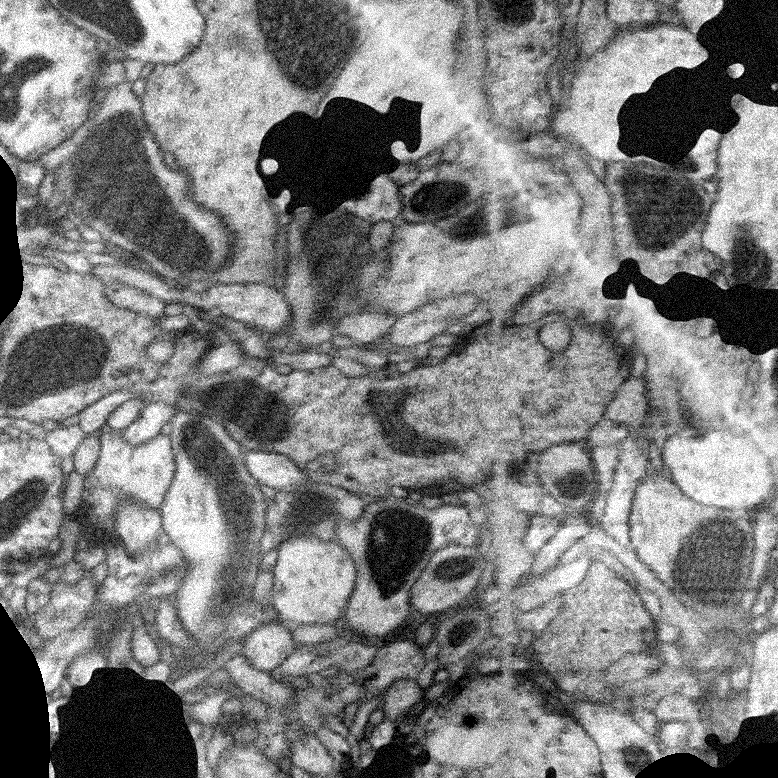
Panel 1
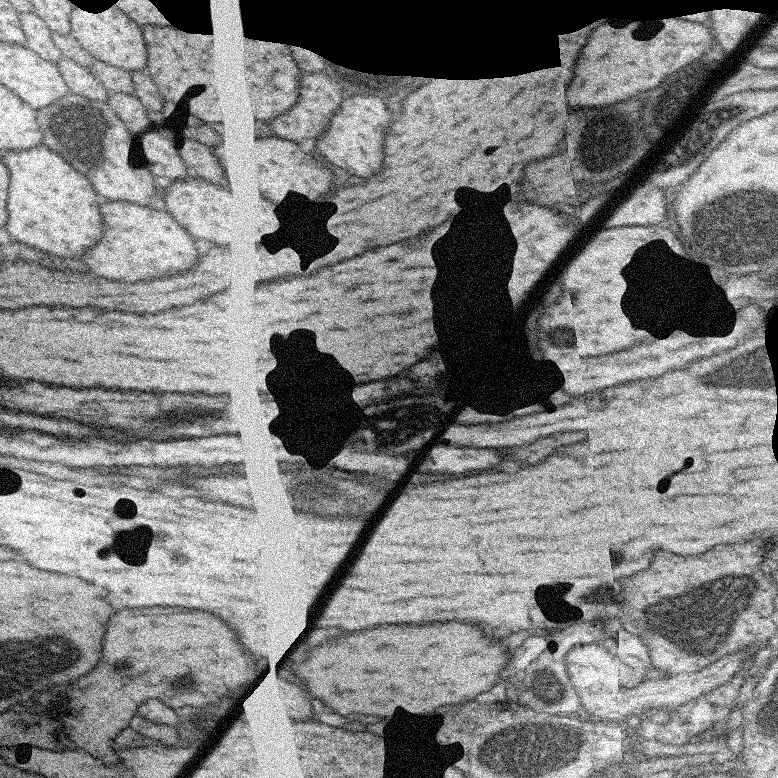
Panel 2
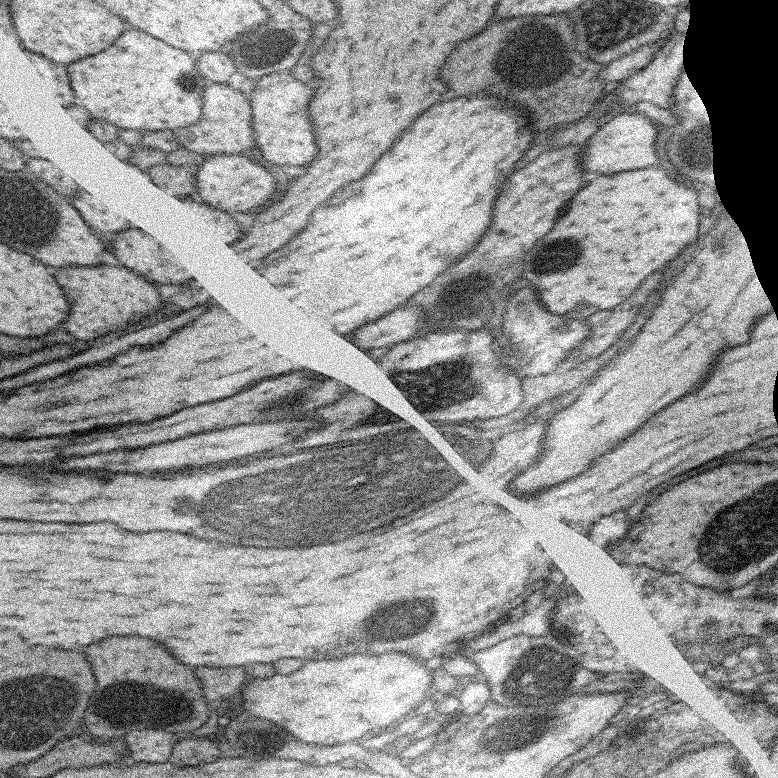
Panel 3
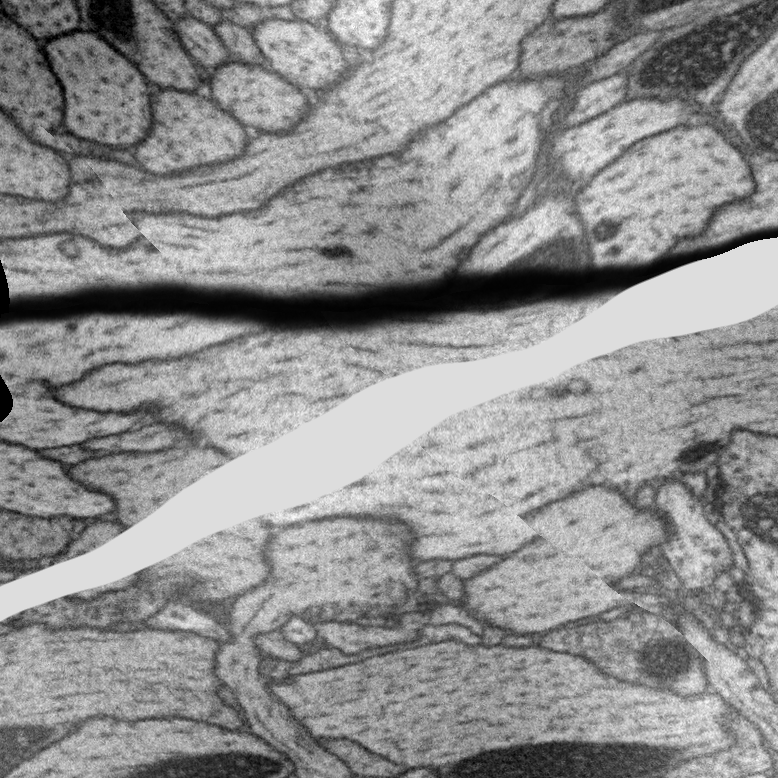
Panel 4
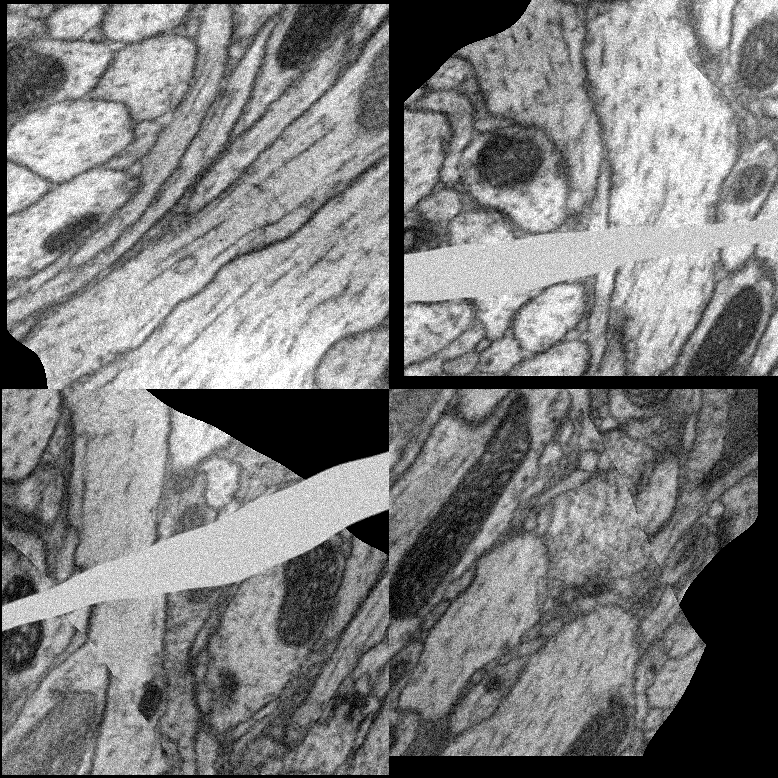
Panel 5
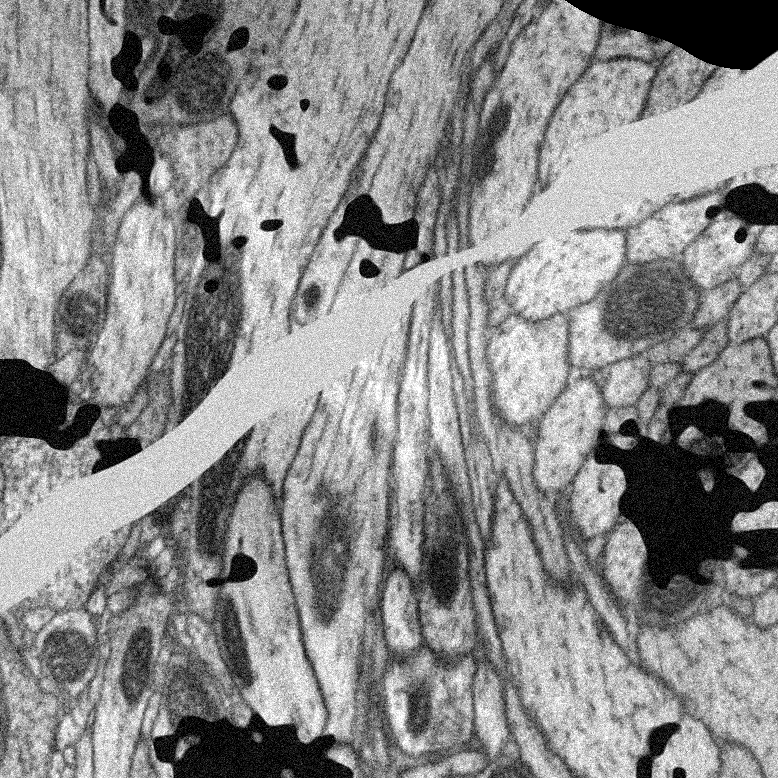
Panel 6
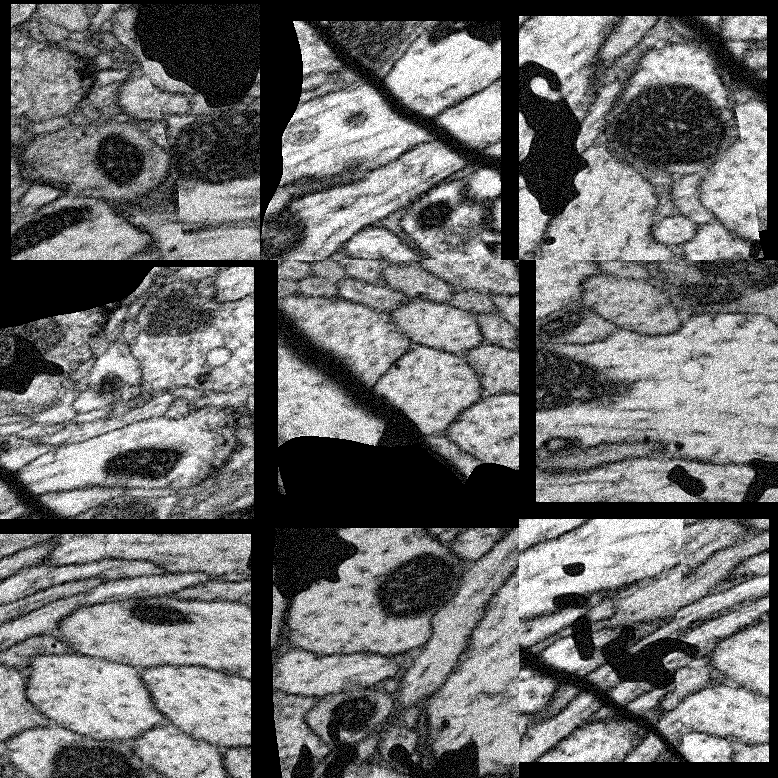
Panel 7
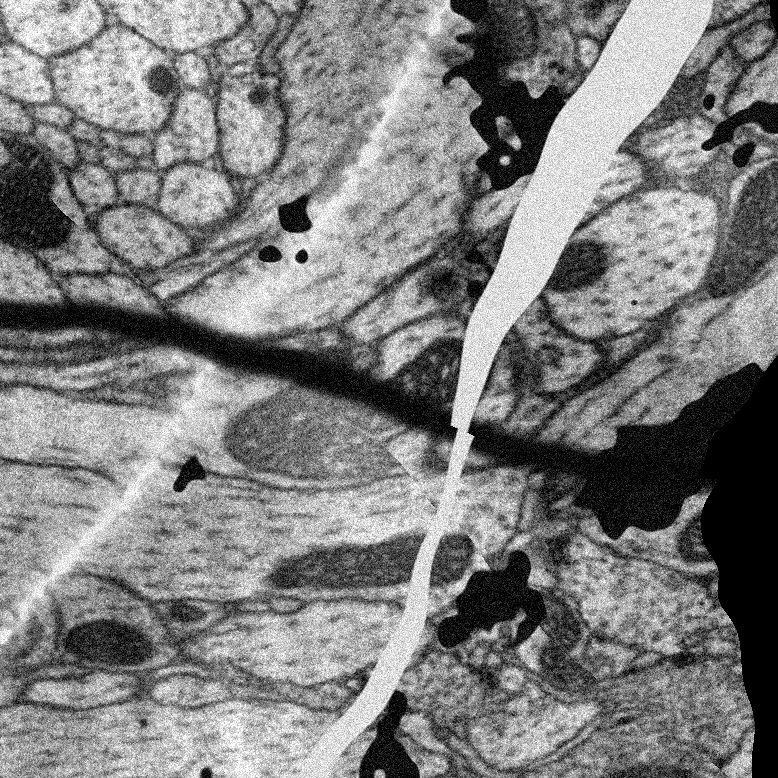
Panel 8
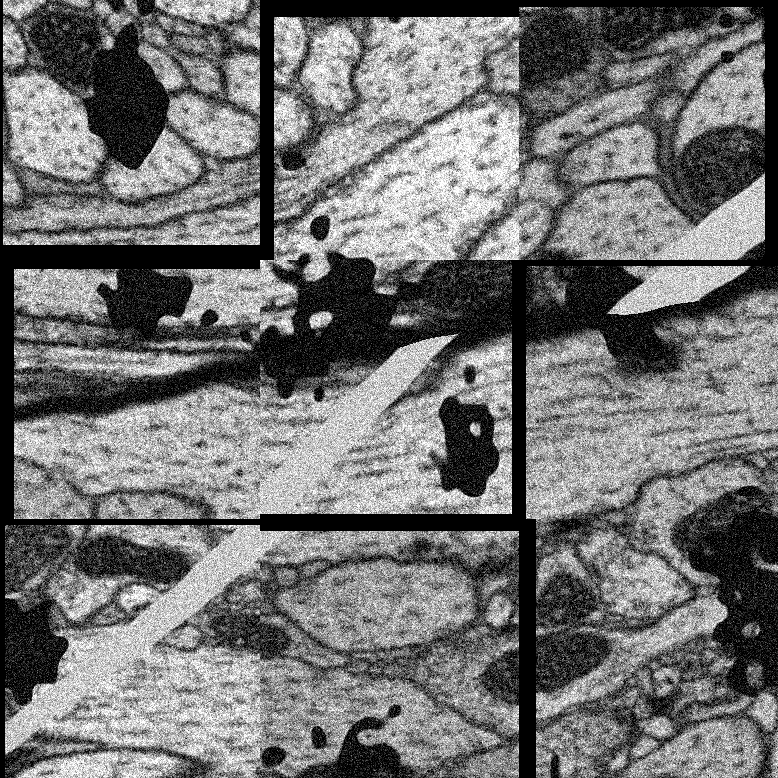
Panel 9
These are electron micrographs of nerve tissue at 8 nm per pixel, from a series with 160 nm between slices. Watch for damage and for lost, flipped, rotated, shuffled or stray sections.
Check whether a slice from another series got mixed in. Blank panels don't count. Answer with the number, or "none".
1

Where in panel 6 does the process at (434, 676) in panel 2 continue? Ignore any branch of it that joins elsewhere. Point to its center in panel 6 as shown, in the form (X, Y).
(141, 302)

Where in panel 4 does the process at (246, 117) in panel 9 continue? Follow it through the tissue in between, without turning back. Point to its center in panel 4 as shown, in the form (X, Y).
(257, 97)

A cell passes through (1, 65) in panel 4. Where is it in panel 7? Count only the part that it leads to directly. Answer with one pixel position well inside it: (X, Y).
(228, 712)

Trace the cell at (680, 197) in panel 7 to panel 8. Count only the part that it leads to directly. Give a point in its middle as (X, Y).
(248, 44)

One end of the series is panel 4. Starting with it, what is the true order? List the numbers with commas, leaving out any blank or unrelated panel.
4, 2, 9, 3, 8, 5, 6, 7

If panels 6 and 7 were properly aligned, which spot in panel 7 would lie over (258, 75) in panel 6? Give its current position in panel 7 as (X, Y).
(722, 332)

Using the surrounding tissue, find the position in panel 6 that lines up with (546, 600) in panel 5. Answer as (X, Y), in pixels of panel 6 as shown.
(84, 393)

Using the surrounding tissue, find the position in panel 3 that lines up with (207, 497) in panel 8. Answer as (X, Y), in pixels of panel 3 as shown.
(203, 563)

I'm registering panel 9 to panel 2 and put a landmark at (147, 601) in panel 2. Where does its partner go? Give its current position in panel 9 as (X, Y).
(144, 482)

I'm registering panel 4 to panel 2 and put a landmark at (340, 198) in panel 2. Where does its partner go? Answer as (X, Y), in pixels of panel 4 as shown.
(377, 89)

